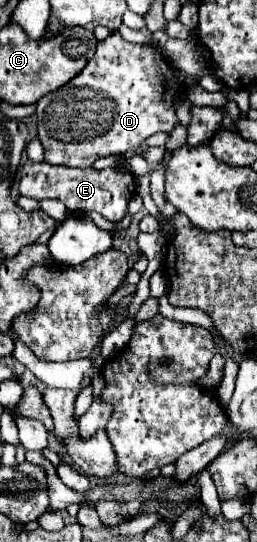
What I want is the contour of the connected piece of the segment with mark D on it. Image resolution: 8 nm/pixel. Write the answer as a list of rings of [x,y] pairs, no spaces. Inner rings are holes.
[[[117,31],[105,41],[99,41],[95,47],[93,59],[85,69],[67,81],[57,91],[47,93],[37,103],[37,129],[39,141],[45,149],[45,161],[51,165],[67,167],[91,167],[99,157],[125,155],[129,149],[135,149],[143,139],[155,133],[169,133],[179,123],[175,115],[175,99],[185,89],[177,81],[175,67],[167,63],[165,55],[155,45],[135,45],[127,43]]]

